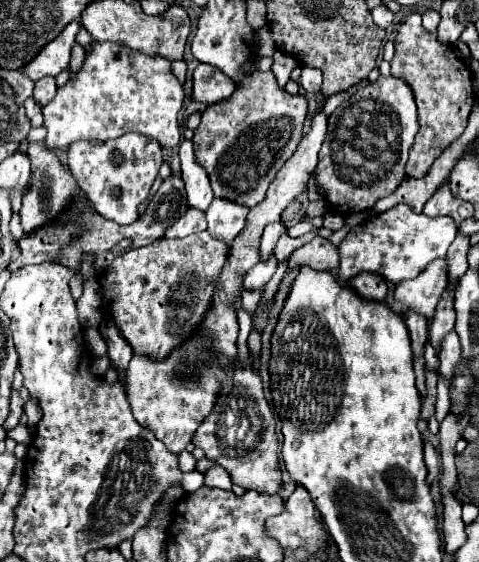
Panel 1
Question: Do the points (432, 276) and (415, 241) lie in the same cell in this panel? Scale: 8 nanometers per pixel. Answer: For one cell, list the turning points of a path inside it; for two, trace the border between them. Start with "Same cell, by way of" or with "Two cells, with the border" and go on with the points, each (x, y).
Two cells, with the border (396, 284), (399, 284), (401, 281), (414, 279), (433, 261), (445, 258)

